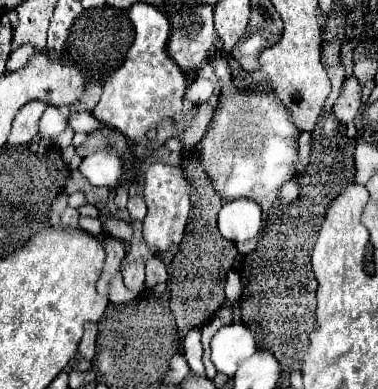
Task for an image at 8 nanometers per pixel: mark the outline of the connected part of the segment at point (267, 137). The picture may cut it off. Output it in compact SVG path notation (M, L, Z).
M213 56L211 66L215 68L221 90L213 120L199 142L201 162L225 202L249 198L255 200L267 216L279 188L295 176L299 130L289 110L273 92L241 92L233 88L231 69L221 56Z

